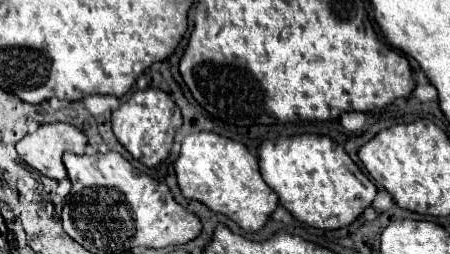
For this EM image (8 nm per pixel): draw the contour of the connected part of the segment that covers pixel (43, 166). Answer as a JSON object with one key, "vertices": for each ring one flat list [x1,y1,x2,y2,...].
{"vertices":[[63,122,55,124,43,124,35,132,27,134,17,142,17,152,19,156,35,170,39,170,43,176,53,178,53,180,63,180,67,178,67,170,61,162,63,152,73,152,73,154,83,154,87,144,87,136]]}

